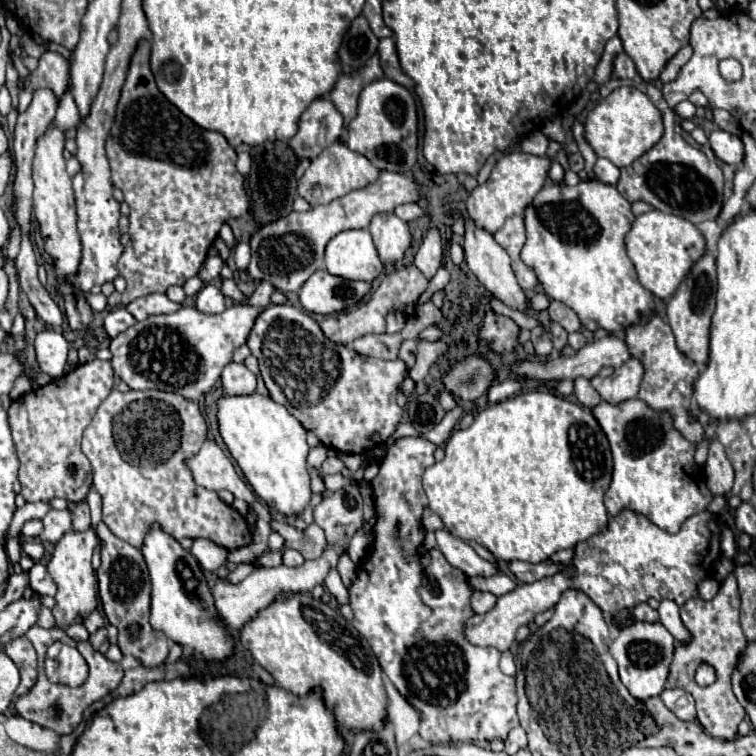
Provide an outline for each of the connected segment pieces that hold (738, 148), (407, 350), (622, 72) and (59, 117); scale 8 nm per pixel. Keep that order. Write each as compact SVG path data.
M722 129L712 131L710 147L714 149L714 155L728 165L738 165L744 159L744 145L742 145L740 137L736 137L728 131L722 131Z
M408 339L408 341L402 343L398 357L400 357L408 367L412 367L412 365L414 365L414 353L416 353L416 343L414 343L412 339Z
M622 53L614 59L614 77L628 77L628 79L636 77L634 61L626 53Z
M68 85L66 93L62 95L60 99L60 107L56 111L56 117L54 117L54 123L62 129L62 131L68 131L72 127L76 127L80 121L80 113L78 113L78 107L76 107L76 101L72 97L72 87Z

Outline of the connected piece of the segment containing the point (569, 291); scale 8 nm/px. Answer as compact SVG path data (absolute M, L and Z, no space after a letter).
M584 181L576 187L562 187L558 183L544 185L524 211L526 245L520 253L520 259L530 269L534 269L538 281L544 287L544 293L550 299L562 301L574 309L586 329L604 329L608 333L620 331L634 323L646 321L654 309L652 293L640 285L636 269L624 247L624 235L630 231L632 221L634 215L630 211L630 203L612 185L604 185L600 181Z

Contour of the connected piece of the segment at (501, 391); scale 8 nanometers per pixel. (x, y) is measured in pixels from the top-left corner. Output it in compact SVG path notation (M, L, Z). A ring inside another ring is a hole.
M504 381L504 383L494 383L488 391L486 391L486 397L488 397L488 403L498 403L498 401L504 401L508 397L512 397L514 393L518 393L522 387L520 381Z

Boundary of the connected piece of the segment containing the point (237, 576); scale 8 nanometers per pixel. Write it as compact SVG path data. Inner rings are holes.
M240 563L232 573L228 573L228 581L232 581L232 583L236 583L236 581L242 581L244 577L248 577L254 569L258 569L258 567L262 567L262 565L256 565L256 563Z

